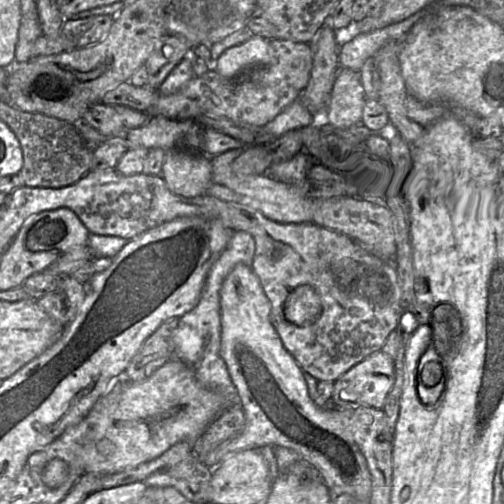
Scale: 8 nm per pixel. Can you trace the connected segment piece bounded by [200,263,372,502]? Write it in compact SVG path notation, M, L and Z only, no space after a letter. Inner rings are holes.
M237 264L224 279L220 290L220 306L221 306L221 352L223 359L227 365L228 373L238 395L238 403L242 406L245 413L245 425L243 430L235 435L232 439L220 444L205 459L200 459L206 466L213 469L230 453L243 449L260 449L264 446L285 446L297 452L301 458L311 463L321 474L326 486L329 488L332 498L341 494L350 494L362 502L369 502L371 495L371 476L367 466L367 462L359 447L357 446L351 431L346 427L339 412L330 406L322 406L317 404L309 395L304 372L293 356L285 348L278 332L276 331L271 320L271 304L266 296L263 287L257 275L246 264Z

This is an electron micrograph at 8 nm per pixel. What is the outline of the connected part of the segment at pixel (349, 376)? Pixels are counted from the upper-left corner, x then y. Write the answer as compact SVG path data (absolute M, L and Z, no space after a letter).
M379 350L342 374L333 389L340 400L382 409L394 382L395 359Z

